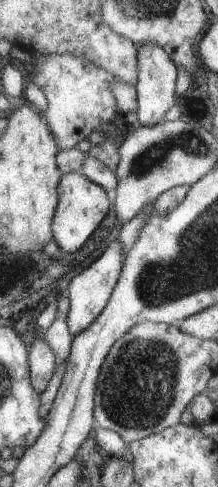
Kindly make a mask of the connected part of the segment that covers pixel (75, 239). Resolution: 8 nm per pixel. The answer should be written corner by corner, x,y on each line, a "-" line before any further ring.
79,171
64,175
58,186
59,202
53,219
54,238
60,250
77,252
85,246
85,242
93,236
93,232
107,218
113,199
107,196
106,189
95,181
89,180

